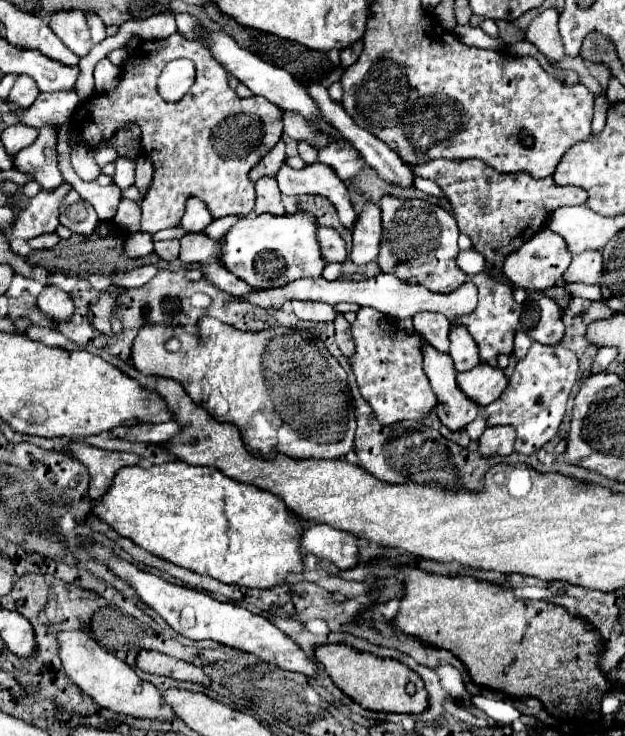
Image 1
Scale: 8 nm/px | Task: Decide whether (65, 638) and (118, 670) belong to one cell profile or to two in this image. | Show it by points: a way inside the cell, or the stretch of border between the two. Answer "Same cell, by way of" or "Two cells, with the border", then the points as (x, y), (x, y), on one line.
Same cell, by way of (116, 670)

